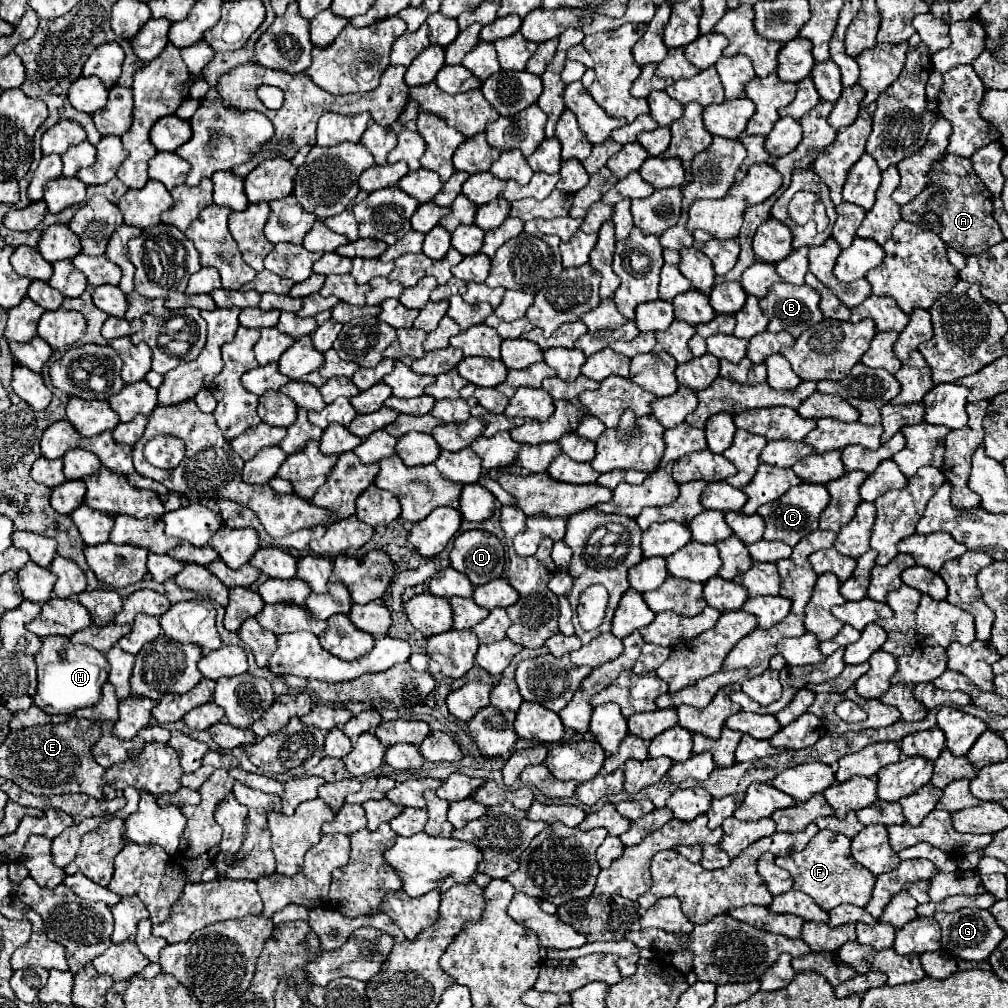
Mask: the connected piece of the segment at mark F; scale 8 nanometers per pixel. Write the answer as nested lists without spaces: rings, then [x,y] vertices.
[[[819,831],[803,851],[791,853],[787,857],[777,857],[775,863],[791,873],[795,881],[793,889],[807,893],[823,911],[831,911],[843,903],[865,907],[871,899],[875,875],[855,861],[855,857],[851,855],[851,839],[845,835]]]

